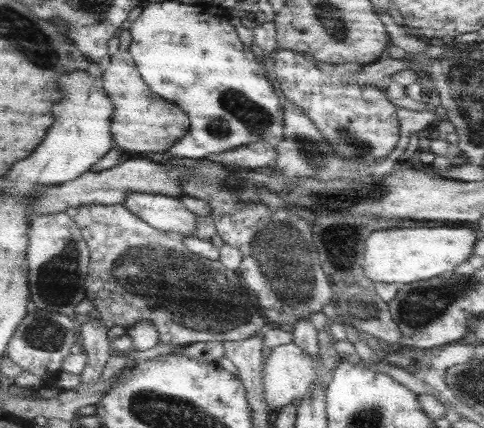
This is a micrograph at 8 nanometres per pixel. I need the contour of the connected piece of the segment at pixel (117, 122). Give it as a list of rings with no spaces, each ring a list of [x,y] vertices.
[[[121,50],[107,56],[109,59],[106,63],[109,61],[109,65],[99,77],[101,89],[113,105],[111,125],[109,125],[113,147],[123,151],[135,151],[135,153],[165,151],[187,131],[187,125],[189,125],[187,115],[179,107],[163,101],[161,97],[157,97],[147,89],[147,85],[139,79],[135,64],[129,55],[128,50]]]

